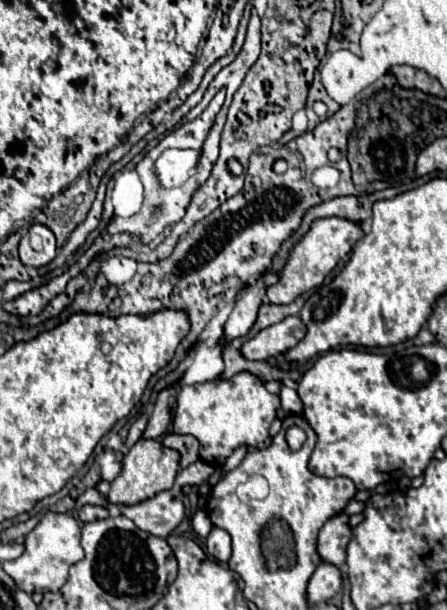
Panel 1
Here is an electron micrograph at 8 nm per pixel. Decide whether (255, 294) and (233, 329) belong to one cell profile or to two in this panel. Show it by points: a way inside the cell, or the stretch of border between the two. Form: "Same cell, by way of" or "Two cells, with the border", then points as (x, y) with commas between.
Same cell, by way of (241, 323)

